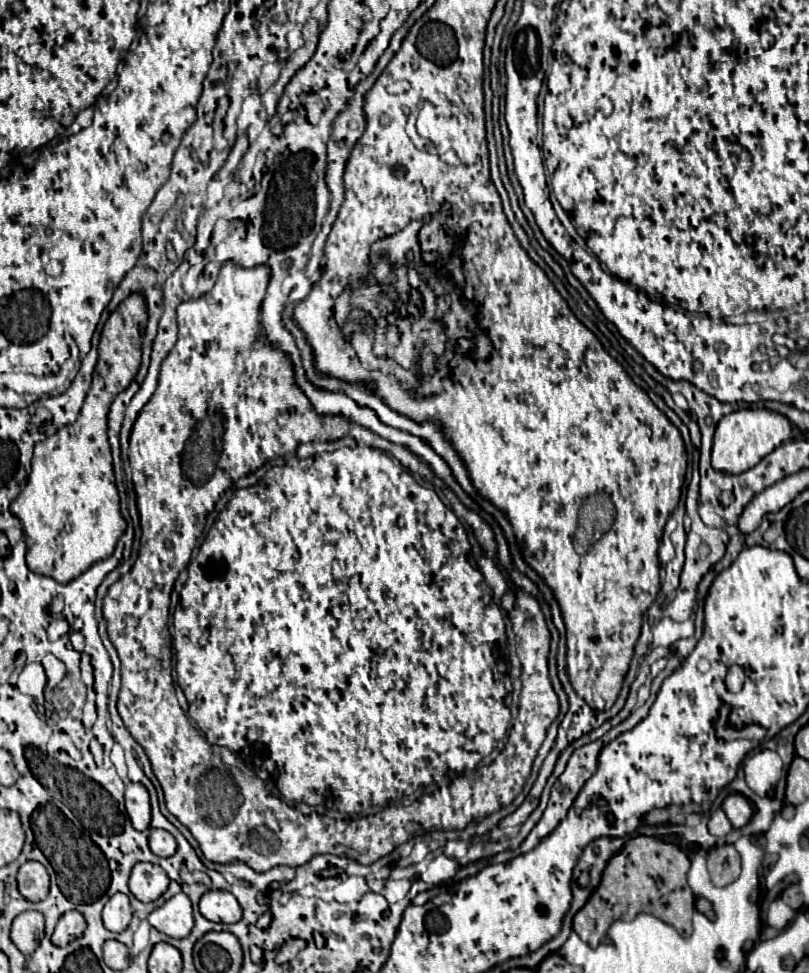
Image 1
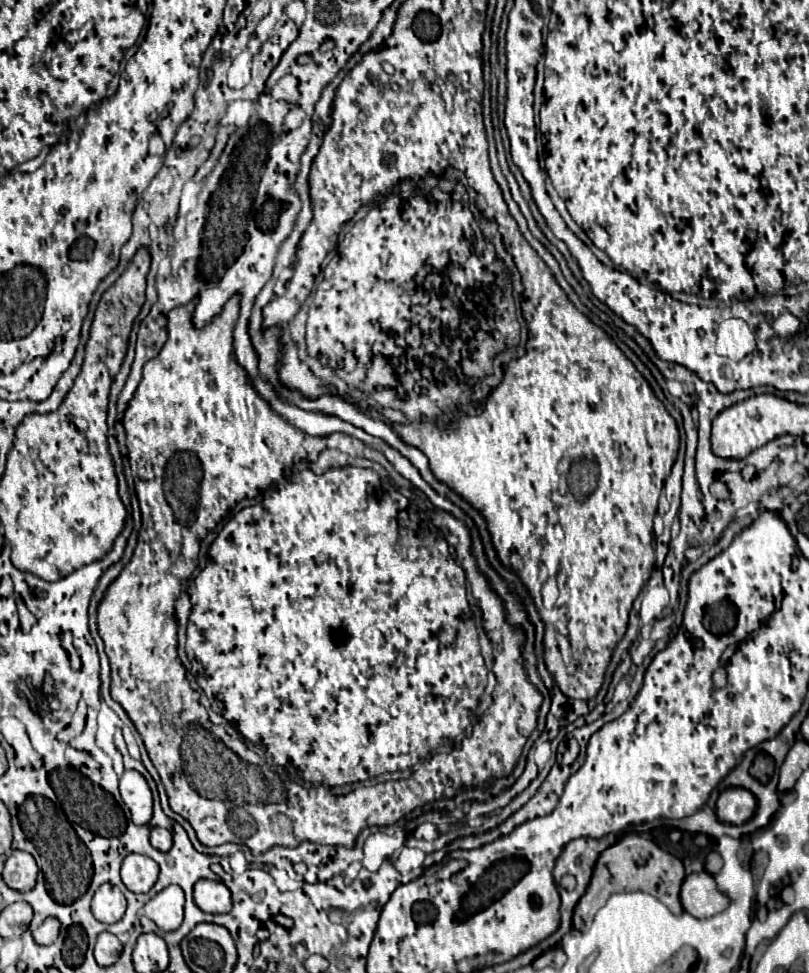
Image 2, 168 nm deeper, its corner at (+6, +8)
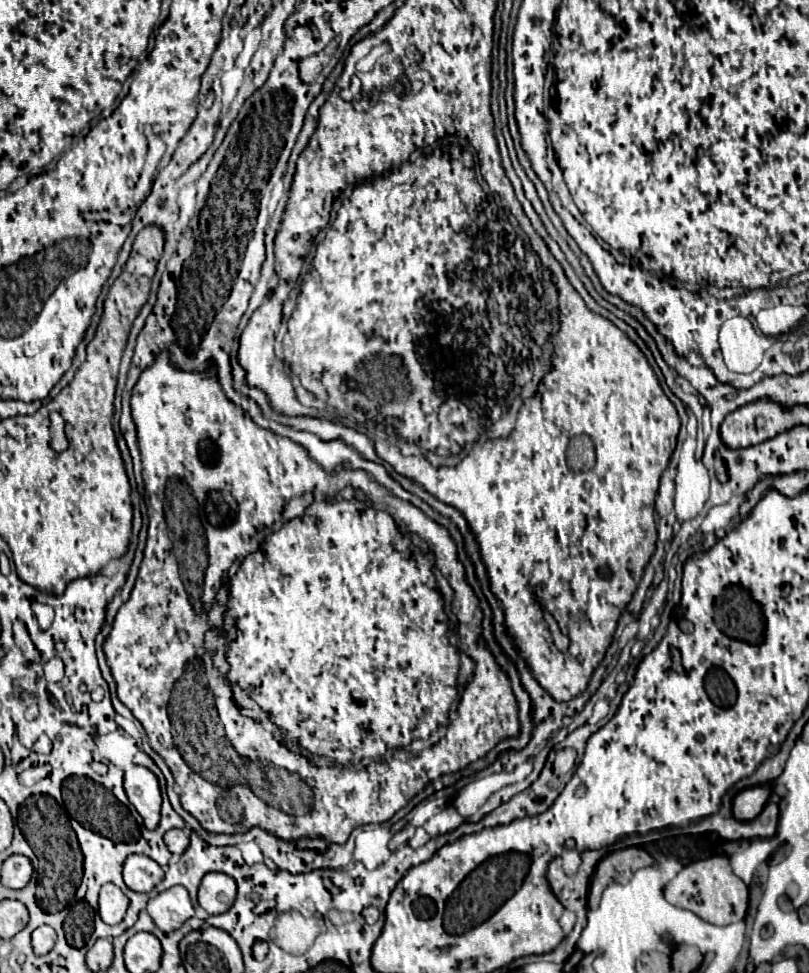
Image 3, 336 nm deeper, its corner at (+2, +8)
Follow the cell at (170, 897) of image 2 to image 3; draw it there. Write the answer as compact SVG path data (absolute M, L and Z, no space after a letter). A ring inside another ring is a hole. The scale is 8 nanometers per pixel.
M172 886L148 902L148 914L162 932L172 932L194 916L194 906L184 886Z

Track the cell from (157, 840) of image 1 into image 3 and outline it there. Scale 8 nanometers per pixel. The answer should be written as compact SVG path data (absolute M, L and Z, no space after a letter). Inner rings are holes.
M168 830L168 832L164 834L164 842L166 842L168 850L170 850L172 854L178 854L178 856L184 854L186 848L188 848L188 844L190 844L188 836L184 834L184 830Z

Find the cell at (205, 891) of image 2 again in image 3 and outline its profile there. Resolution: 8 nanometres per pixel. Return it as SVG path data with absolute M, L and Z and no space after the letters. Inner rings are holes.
M208 872L198 890L198 902L208 914L226 912L236 898L236 882L222 872Z

